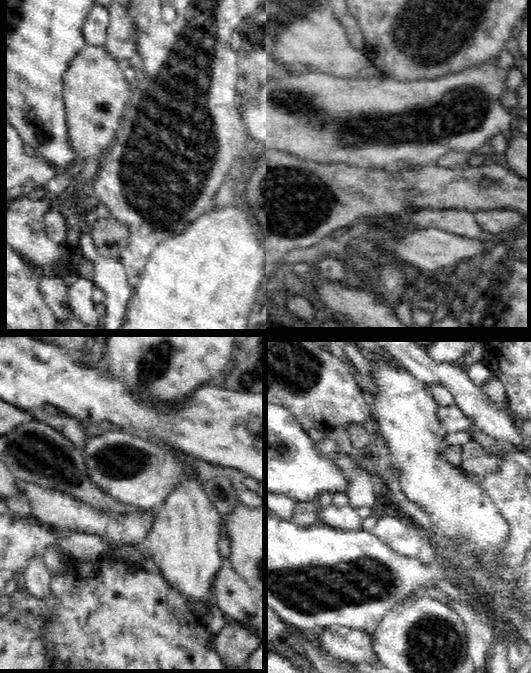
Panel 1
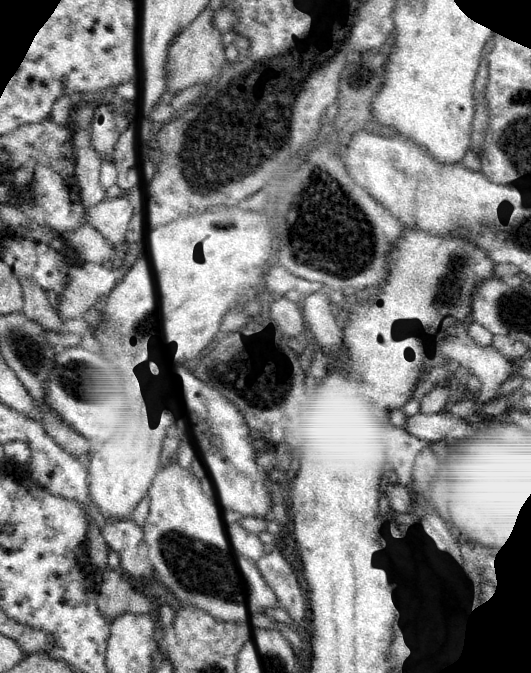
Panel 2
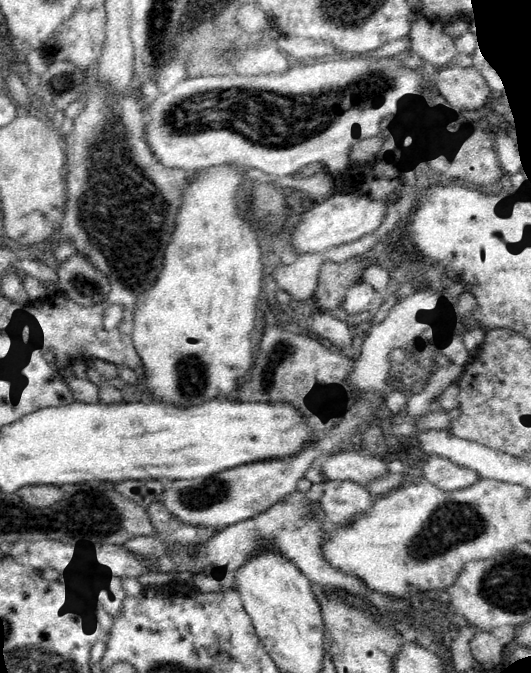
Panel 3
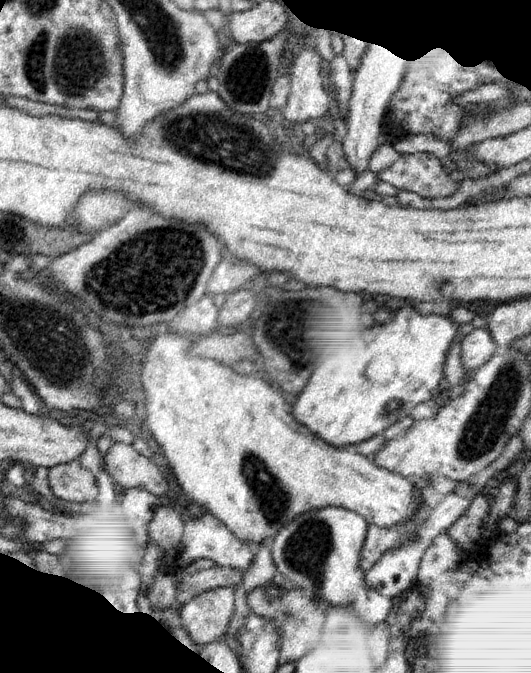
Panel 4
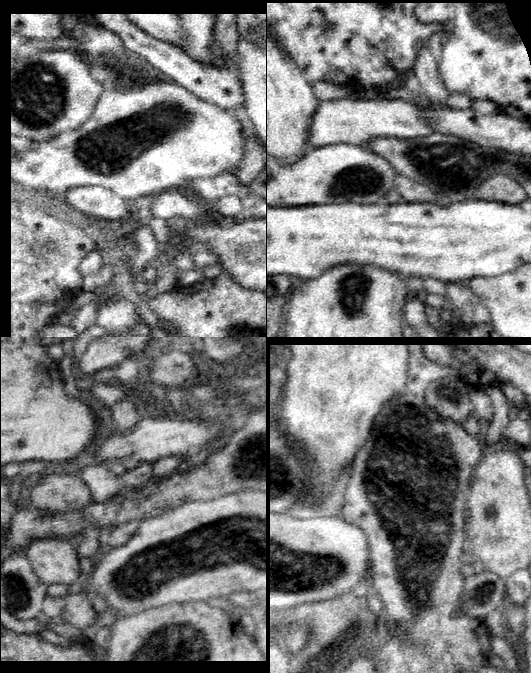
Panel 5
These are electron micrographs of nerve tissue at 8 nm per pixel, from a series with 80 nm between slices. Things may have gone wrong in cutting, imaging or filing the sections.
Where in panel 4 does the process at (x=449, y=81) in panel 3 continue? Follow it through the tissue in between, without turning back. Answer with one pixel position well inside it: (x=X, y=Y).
(x=262, y=22)

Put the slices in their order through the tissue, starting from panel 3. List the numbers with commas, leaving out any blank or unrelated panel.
3, 5, 1, 2, 4

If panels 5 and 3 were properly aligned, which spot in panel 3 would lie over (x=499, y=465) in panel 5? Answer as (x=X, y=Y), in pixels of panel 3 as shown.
(x=31, y=226)

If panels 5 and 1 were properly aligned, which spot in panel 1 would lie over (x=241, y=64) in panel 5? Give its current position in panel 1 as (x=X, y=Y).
(x=220, y=617)

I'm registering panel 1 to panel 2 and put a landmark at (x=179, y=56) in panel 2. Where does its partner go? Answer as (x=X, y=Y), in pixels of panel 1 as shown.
(x=83, y=106)

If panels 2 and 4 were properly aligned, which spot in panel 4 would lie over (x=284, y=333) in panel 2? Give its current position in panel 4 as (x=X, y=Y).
(x=261, y=306)

